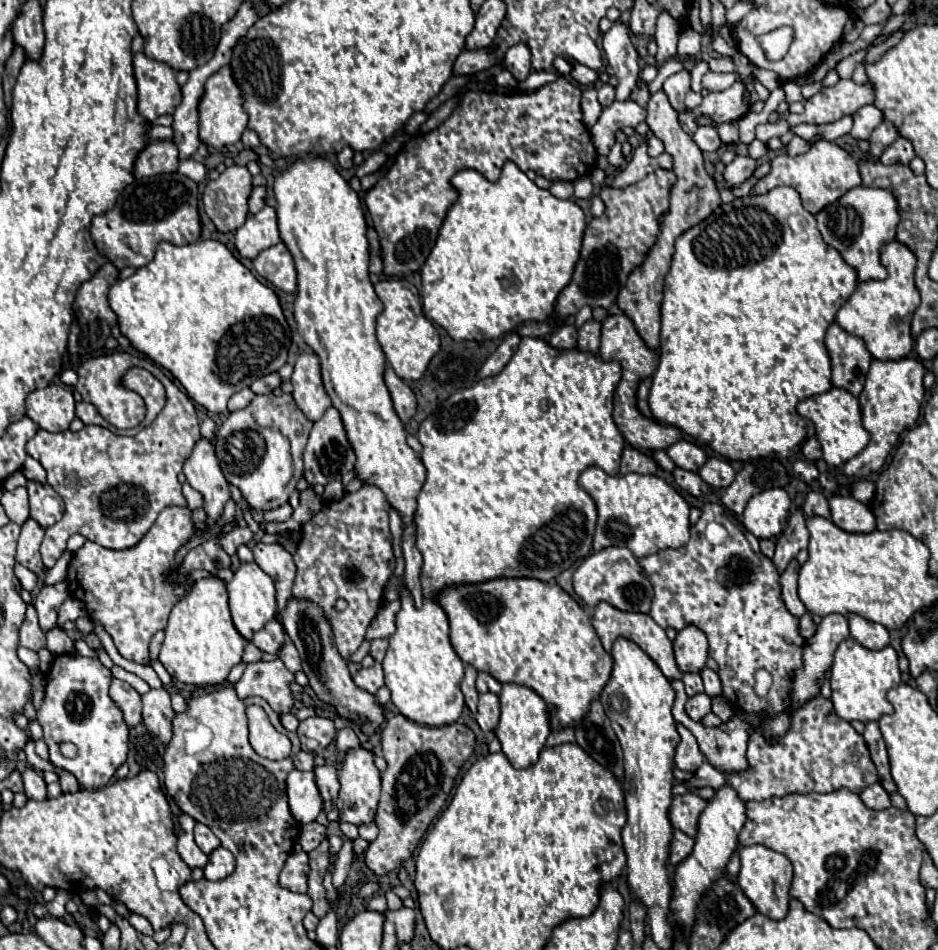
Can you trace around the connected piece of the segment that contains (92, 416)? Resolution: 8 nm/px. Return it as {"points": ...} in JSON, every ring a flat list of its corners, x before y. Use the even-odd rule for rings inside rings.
{"points":[[78,402,76,404,76,416,84,422,84,424,98,424,98,426,106,426,106,428,112,428,110,424,104,422,104,418,100,416,100,412,88,404,88,402]]}

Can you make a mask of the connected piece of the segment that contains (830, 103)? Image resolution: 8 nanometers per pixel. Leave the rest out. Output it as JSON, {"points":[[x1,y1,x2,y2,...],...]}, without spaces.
{"points":[[840,80,832,88,824,88,810,100,804,100,802,114,788,114,788,122,796,124,830,124,842,116,854,114,858,108,874,102,874,88,868,84,858,86,852,80]]}

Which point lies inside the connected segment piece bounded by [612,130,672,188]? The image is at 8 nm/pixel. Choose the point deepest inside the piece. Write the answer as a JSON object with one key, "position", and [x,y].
{"position":[640,164]}

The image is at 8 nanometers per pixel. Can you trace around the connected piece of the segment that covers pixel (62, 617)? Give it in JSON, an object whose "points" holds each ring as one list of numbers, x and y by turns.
{"points":[[68,598,68,600,64,600,64,604,60,606,60,612,58,612,58,626,64,624,66,620,76,620,78,616,86,616,84,606,82,606,78,600]]}

